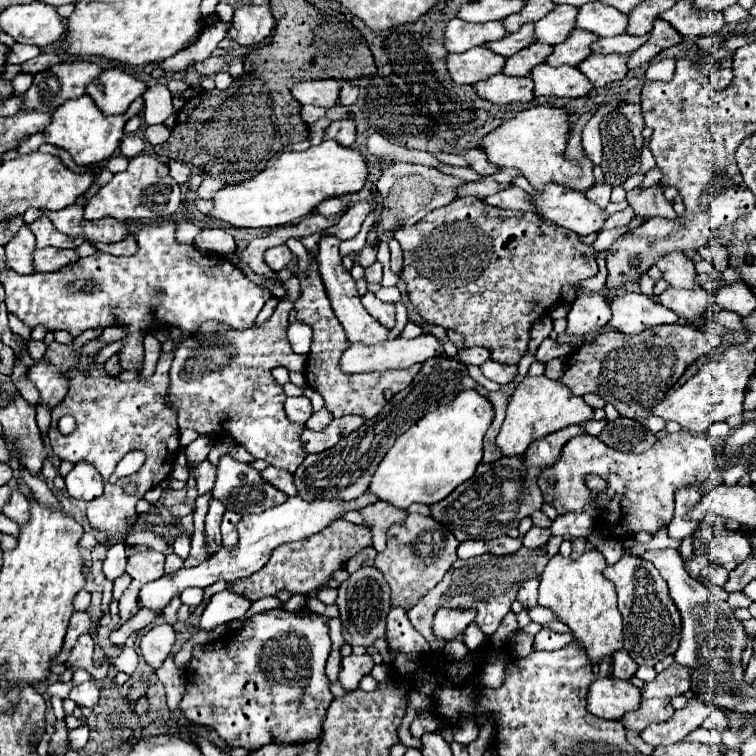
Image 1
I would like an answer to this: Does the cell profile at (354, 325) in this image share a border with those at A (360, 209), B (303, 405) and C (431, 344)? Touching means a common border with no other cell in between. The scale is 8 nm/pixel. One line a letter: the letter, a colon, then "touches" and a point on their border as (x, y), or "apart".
A: touches (332, 235)
B: apart
C: touches (368, 345)

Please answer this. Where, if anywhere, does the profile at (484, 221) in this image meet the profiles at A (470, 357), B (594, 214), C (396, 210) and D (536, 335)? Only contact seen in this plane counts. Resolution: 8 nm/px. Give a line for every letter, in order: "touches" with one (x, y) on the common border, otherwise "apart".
A: touches (483, 347)
B: touches (559, 225)
C: touches (425, 214)
D: touches (530, 331)

